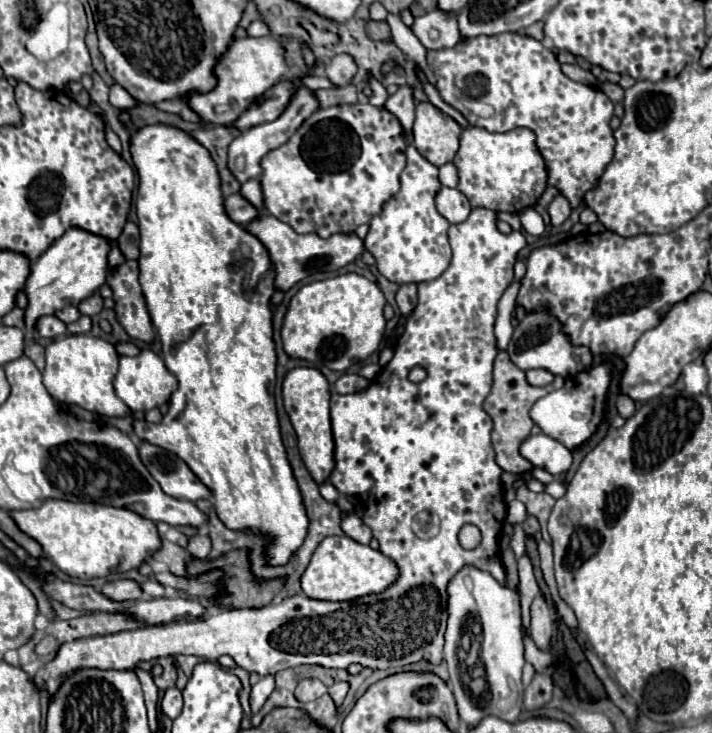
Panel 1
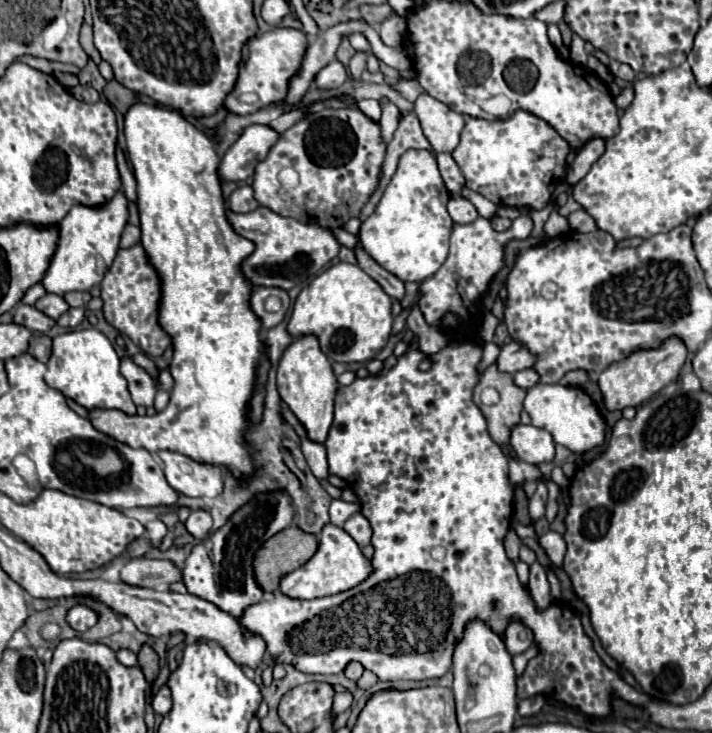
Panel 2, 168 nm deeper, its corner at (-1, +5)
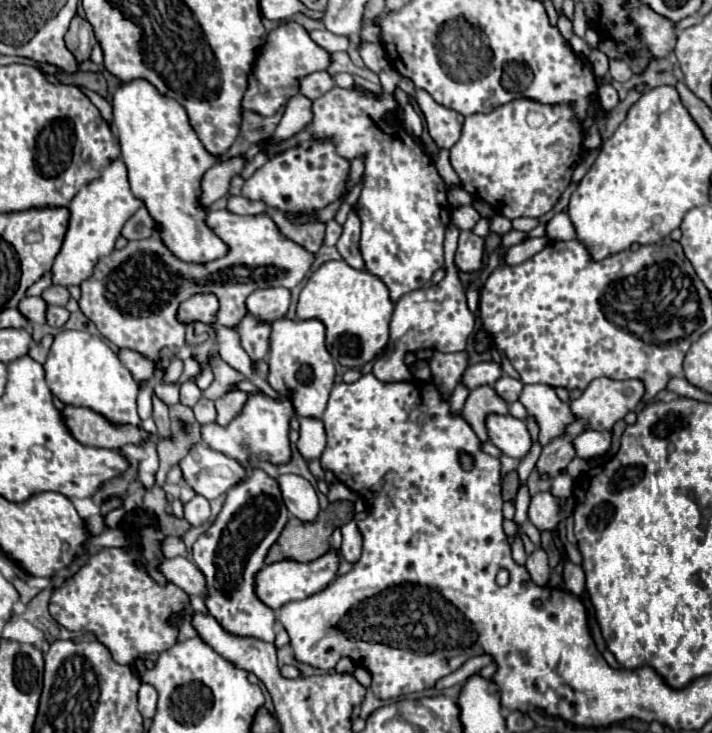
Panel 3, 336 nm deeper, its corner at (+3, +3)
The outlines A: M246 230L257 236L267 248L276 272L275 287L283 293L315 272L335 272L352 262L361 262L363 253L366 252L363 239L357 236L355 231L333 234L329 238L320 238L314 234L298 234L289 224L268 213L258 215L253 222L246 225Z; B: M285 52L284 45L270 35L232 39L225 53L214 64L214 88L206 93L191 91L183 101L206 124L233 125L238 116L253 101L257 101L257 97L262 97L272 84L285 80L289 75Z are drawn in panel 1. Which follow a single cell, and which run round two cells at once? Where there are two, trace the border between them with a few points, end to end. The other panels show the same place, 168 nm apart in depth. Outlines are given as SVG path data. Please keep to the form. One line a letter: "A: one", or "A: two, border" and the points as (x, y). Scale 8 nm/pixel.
A: one
B: one

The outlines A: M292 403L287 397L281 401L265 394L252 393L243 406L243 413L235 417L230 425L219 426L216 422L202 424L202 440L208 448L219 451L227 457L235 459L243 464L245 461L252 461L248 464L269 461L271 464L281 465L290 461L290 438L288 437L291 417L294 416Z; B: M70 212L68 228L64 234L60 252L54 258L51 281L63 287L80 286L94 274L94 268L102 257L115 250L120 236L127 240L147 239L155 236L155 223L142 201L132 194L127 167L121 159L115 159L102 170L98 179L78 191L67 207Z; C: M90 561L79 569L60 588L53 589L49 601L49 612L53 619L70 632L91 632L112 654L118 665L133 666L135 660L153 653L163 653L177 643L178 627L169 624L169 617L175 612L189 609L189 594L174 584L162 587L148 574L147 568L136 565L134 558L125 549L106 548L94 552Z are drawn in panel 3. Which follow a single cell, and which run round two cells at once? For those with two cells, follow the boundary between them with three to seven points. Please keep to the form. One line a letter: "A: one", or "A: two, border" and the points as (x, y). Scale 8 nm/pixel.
A: one
B: two, border (143, 206), (123, 225), (121, 235)
C: one

